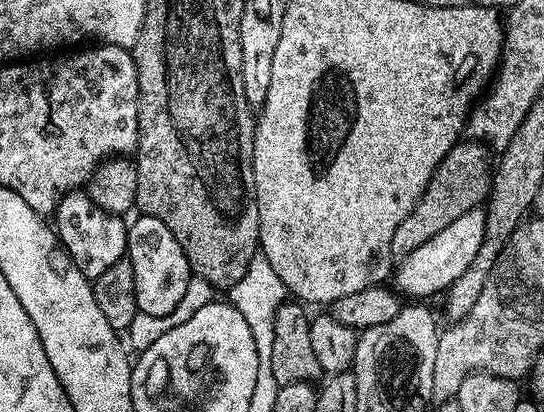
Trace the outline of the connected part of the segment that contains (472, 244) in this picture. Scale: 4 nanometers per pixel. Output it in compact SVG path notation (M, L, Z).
M482 208L471 209L461 219L453 219L445 231L441 231L438 237L429 239L417 247L409 256L402 258L398 262L397 268L393 273L393 285L400 294L406 295L411 299L427 299L434 293L442 294L457 279L461 277L465 267L469 267L471 254L481 247L483 242L483 217Z

